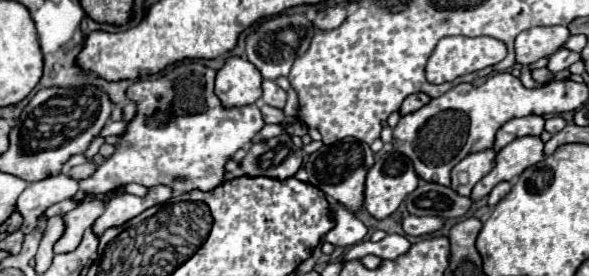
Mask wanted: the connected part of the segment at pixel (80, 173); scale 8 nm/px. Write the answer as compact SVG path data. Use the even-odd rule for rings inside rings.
M94 164L78 165L78 167L74 167L74 169L70 171L70 175L76 180L88 178L95 172L96 168L97 166Z

